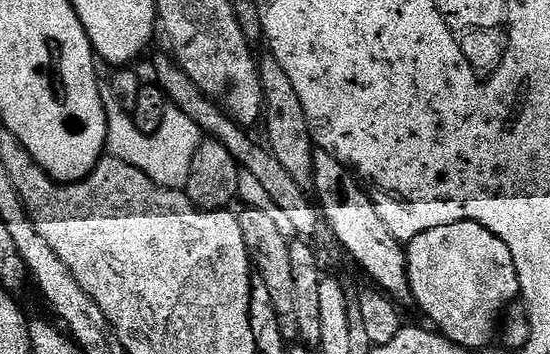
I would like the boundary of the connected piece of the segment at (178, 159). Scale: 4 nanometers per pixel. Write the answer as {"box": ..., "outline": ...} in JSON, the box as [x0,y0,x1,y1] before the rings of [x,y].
{"box":[100,80,202,190],"outline":[[[104,80],[100,84],[102,104],[106,108],[106,150],[109,155],[150,176],[150,180],[159,186],[171,190],[187,187],[190,176],[190,164],[194,160],[194,152],[198,152],[202,141],[200,125],[196,123],[185,110],[180,110],[174,105],[169,105],[166,120],[162,120],[162,128],[156,134],[143,134],[138,132],[131,113],[114,100],[111,81]]]}

